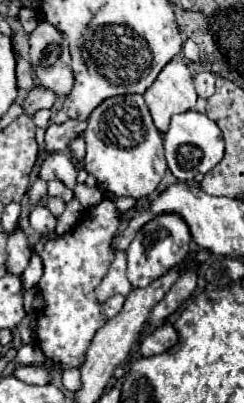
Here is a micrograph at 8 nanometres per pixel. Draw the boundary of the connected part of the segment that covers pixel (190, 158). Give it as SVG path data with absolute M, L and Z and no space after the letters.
M186 111L172 117L170 129L164 133L164 155L168 169L178 181L190 181L198 173L208 173L212 167L216 167L224 157L224 137L220 127L208 119L204 113L198 111Z

